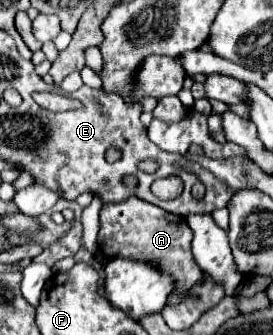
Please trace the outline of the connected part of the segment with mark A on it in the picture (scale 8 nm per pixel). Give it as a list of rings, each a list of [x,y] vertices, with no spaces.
[[[129,197],[123,203],[109,203],[109,205],[103,205],[101,209],[101,229],[99,229],[97,241],[105,257],[139,259],[139,261],[149,261],[159,265],[163,271],[175,277],[173,291],[181,289],[183,299],[203,277],[199,265],[191,255],[191,239],[193,239],[193,233],[183,217],[171,215],[139,197]]]

